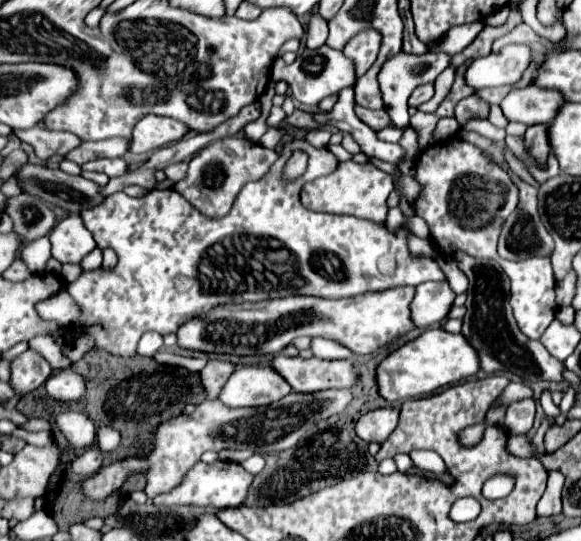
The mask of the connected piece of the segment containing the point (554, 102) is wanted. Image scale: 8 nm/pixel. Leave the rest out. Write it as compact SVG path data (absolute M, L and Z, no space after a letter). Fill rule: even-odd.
M527 85L523 89L511 89L501 101L501 109L507 121L521 121L525 125L551 123L557 115L557 107L565 103L561 91L541 91L541 87Z

